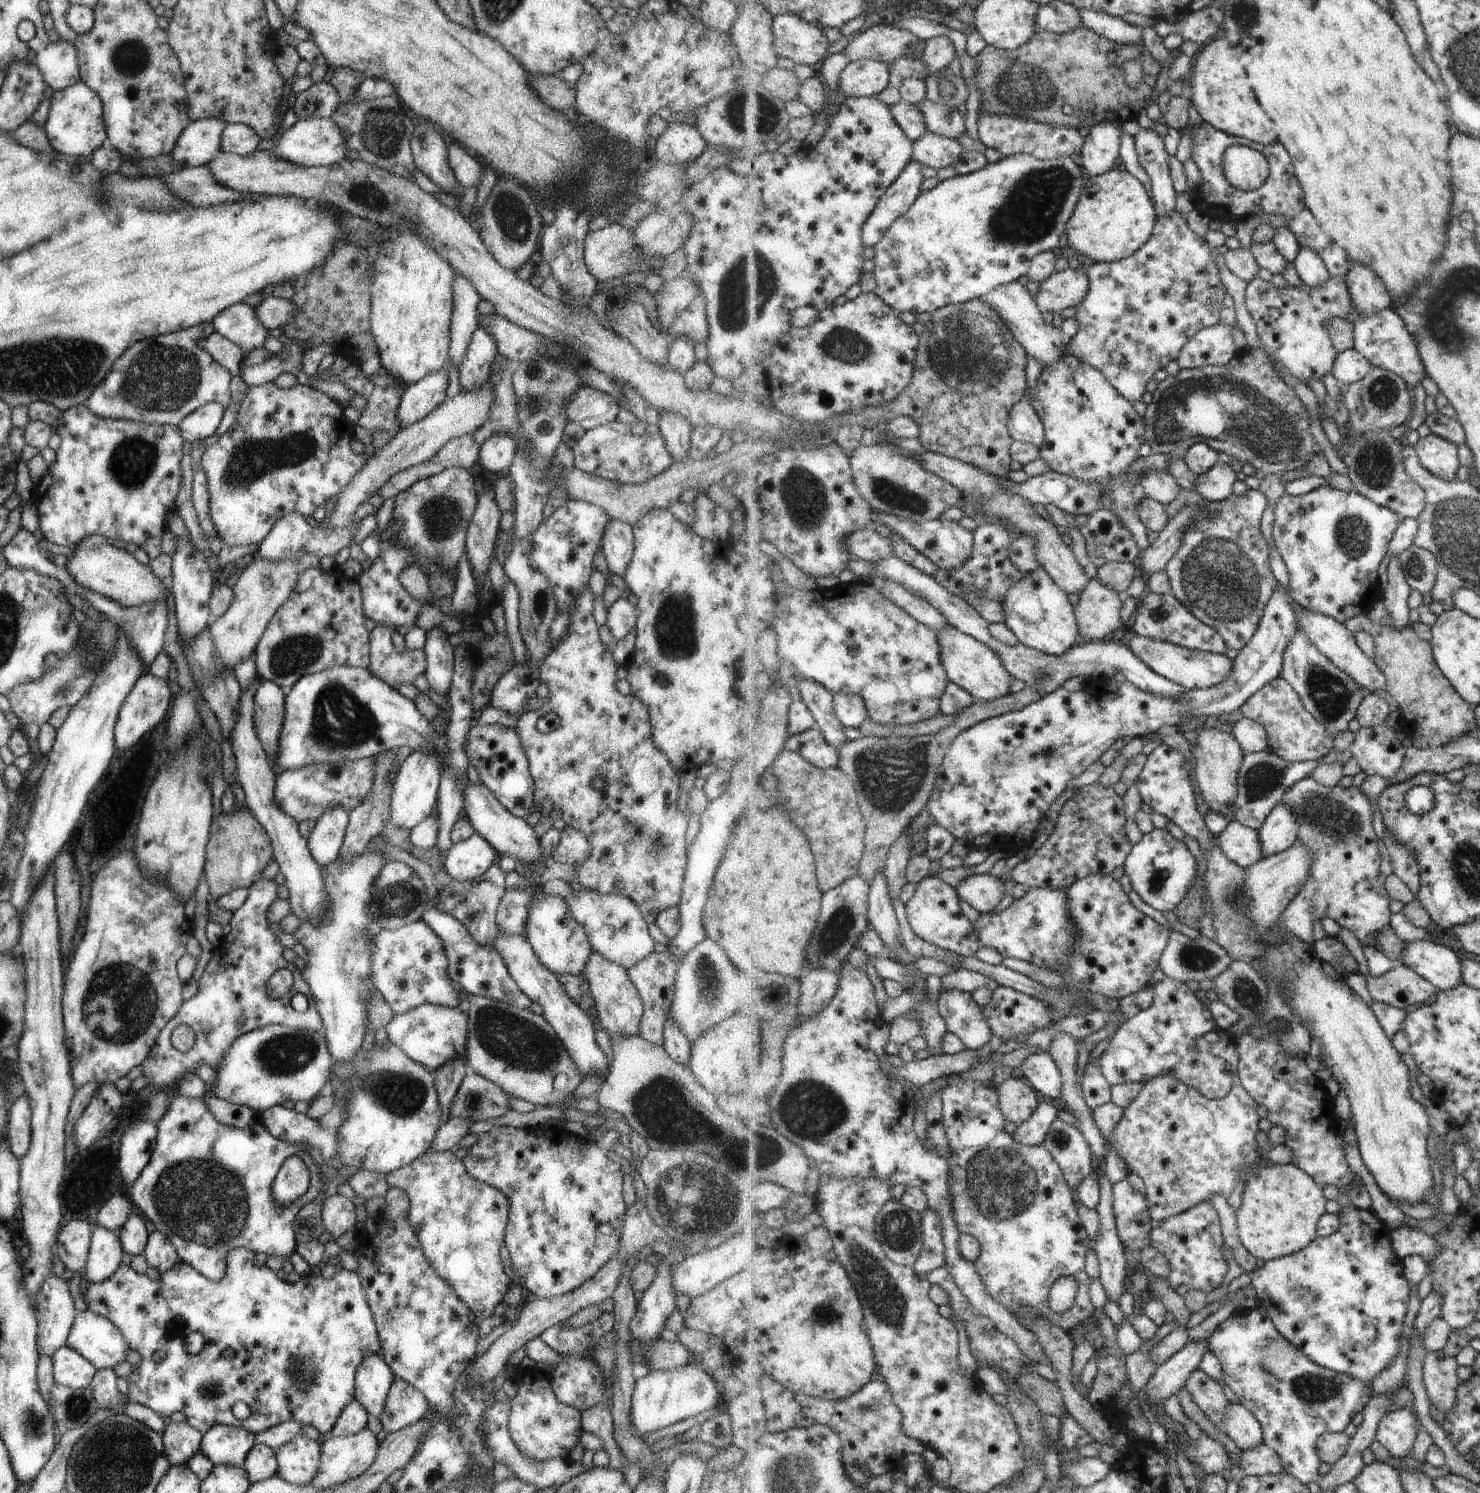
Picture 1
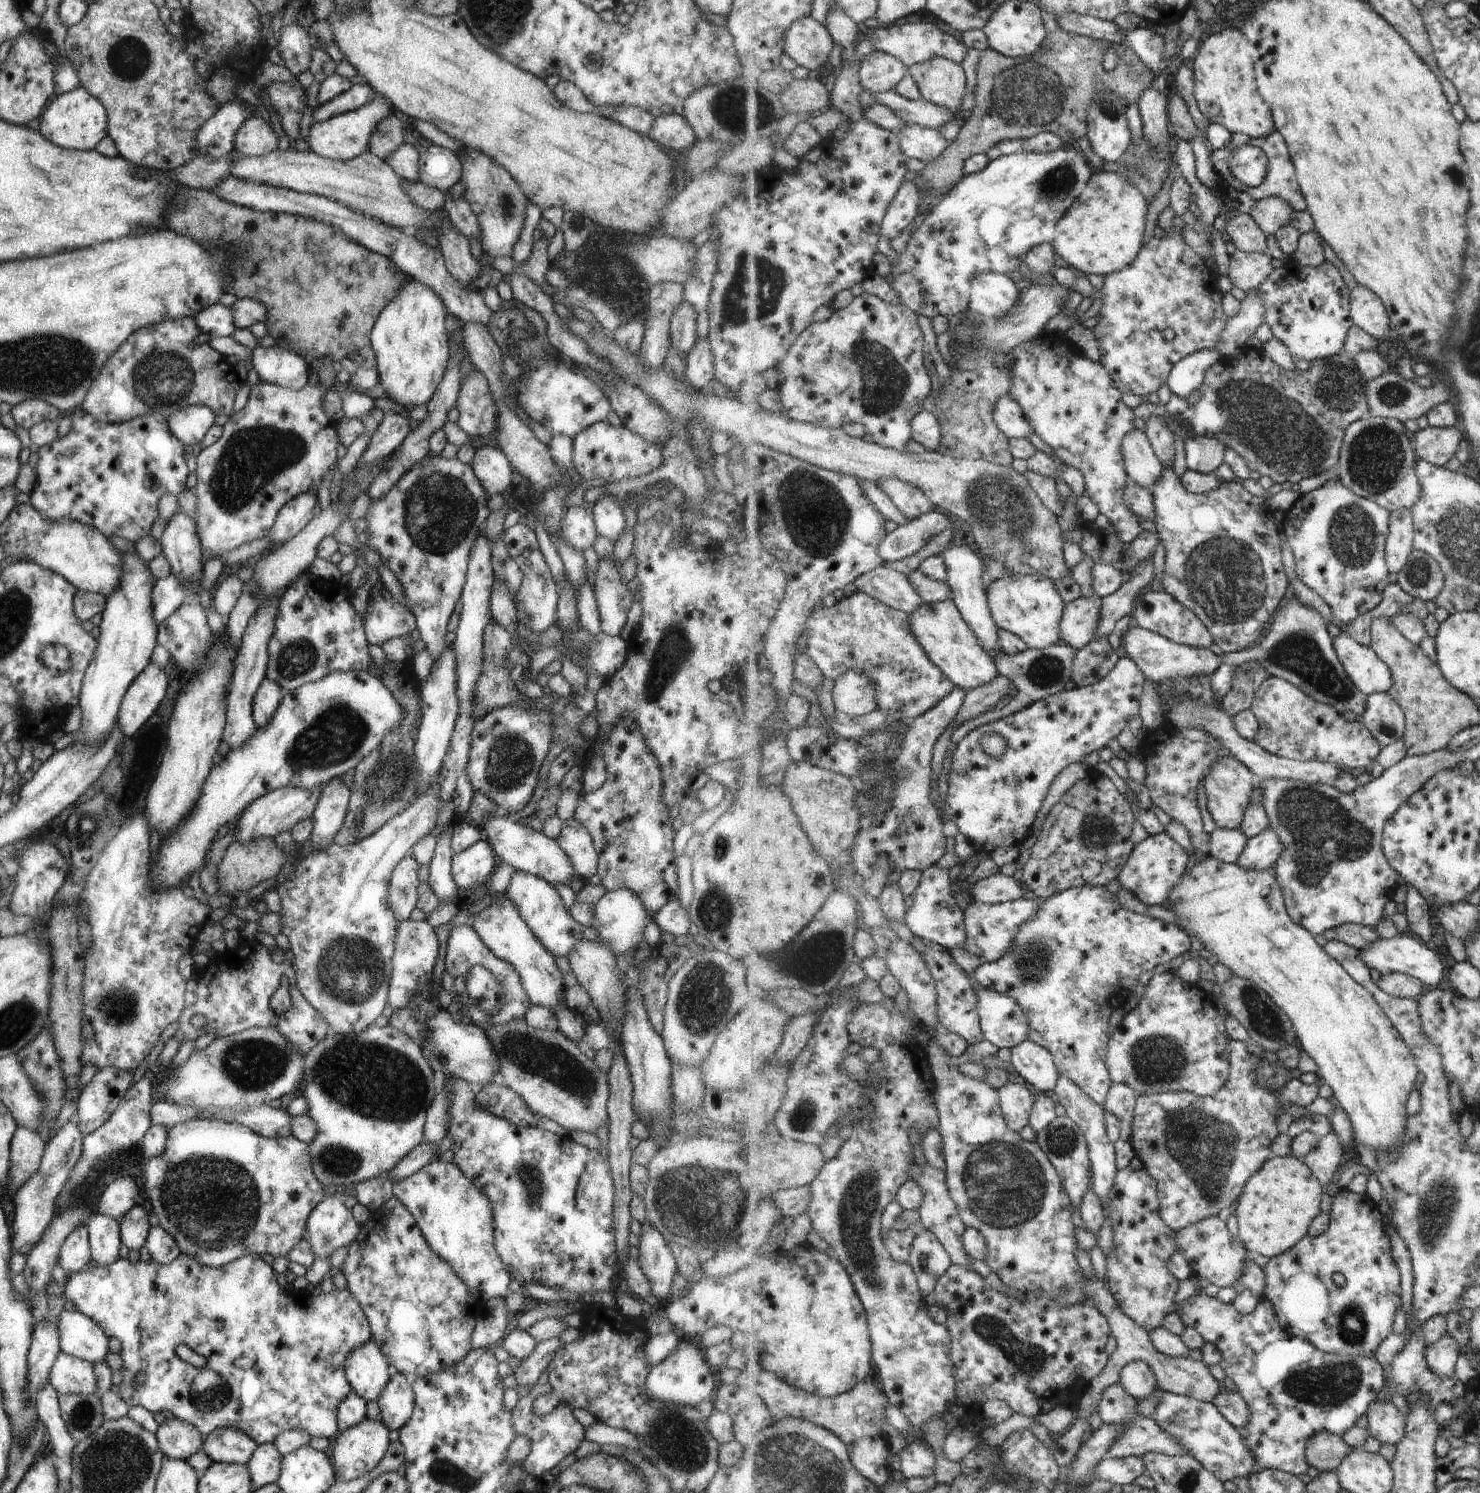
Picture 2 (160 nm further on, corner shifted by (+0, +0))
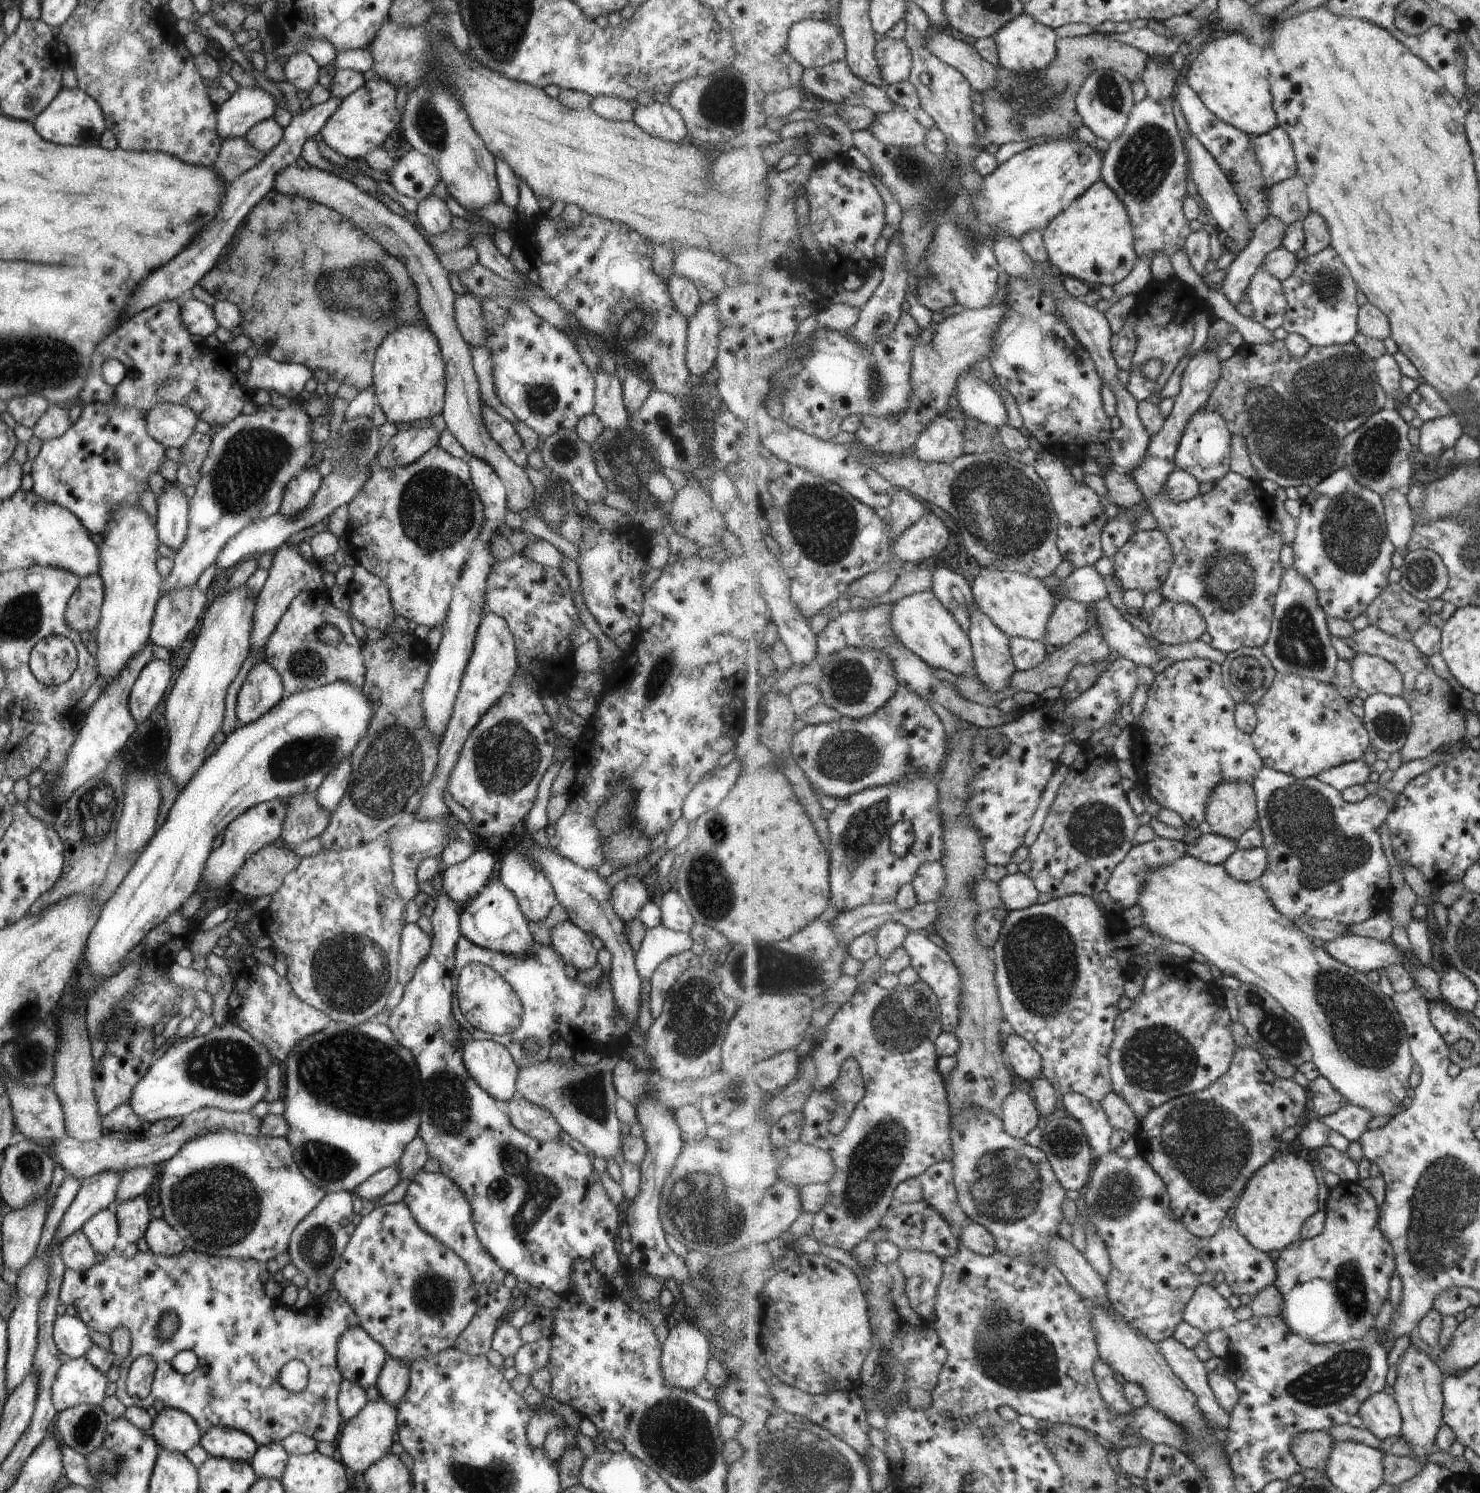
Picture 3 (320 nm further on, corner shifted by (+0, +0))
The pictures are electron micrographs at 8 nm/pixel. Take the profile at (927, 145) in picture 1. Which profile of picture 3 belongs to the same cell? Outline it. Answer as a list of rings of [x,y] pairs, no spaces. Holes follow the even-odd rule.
[[[899,107],[875,114],[869,130],[881,142],[901,148],[925,144],[927,134],[927,129],[917,122],[913,113]]]

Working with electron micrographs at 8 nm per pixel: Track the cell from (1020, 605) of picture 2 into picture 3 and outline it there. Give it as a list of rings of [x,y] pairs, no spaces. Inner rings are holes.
[[[984,567],[971,582],[977,608],[981,609],[1007,636],[1042,641],[1048,622],[1058,604],[1057,598],[1041,579],[1023,573]]]

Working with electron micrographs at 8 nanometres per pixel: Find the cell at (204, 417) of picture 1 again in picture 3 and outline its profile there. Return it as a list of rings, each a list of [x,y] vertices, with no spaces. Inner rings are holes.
[[[157,403],[143,412],[147,434],[165,448],[179,448],[185,444],[198,418],[189,407],[171,403]]]

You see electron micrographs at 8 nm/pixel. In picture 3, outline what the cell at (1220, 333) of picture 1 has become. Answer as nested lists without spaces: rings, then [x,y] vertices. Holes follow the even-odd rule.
[[[1258,269],[1253,275],[1247,298],[1255,310],[1253,316],[1257,322],[1270,331],[1283,326],[1288,302],[1282,281],[1269,269]]]

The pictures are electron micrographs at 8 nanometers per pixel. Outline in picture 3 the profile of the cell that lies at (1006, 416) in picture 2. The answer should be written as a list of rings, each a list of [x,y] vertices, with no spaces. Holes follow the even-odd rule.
[[[969,370],[965,371],[957,382],[956,398],[963,413],[995,428],[1008,425],[1009,414],[1007,414],[1007,408],[1003,405],[1003,397],[989,383],[969,374]]]

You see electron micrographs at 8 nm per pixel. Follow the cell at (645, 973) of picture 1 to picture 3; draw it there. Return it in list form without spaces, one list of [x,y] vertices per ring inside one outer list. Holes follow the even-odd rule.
[[[689,949],[660,962],[650,976],[649,1010],[654,1019],[661,1011],[665,1000],[666,991],[678,979],[678,976],[691,967],[699,967],[698,956]]]

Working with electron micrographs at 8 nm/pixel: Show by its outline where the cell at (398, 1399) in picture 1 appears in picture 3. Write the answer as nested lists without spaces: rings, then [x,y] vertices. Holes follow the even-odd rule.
[[[387,1356],[374,1385],[383,1400],[397,1406],[408,1387],[408,1366],[402,1360]]]

